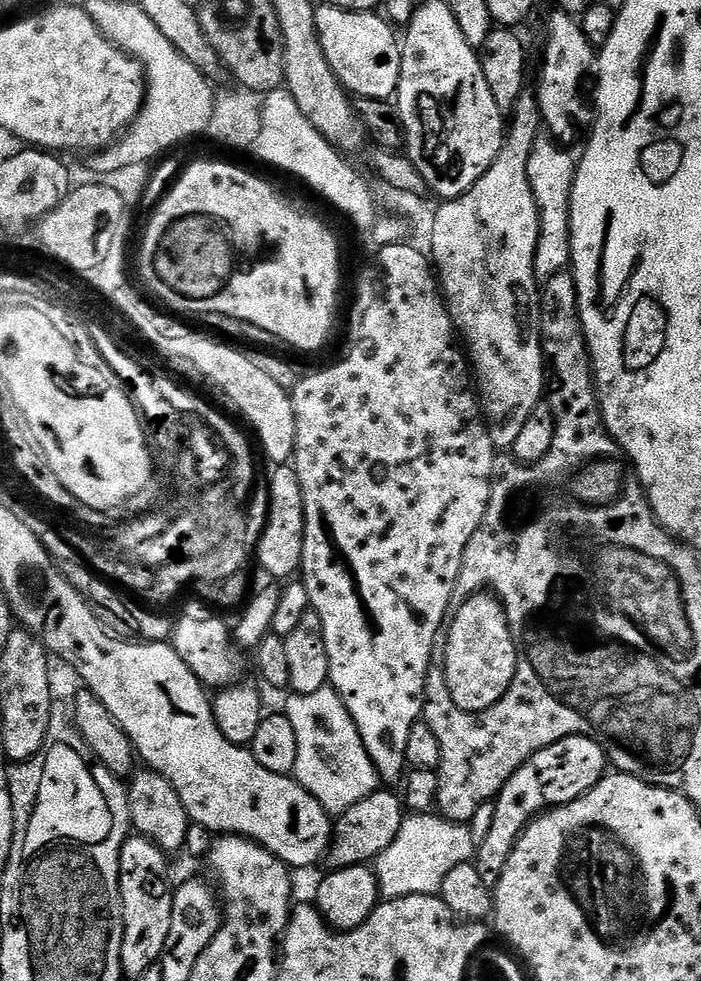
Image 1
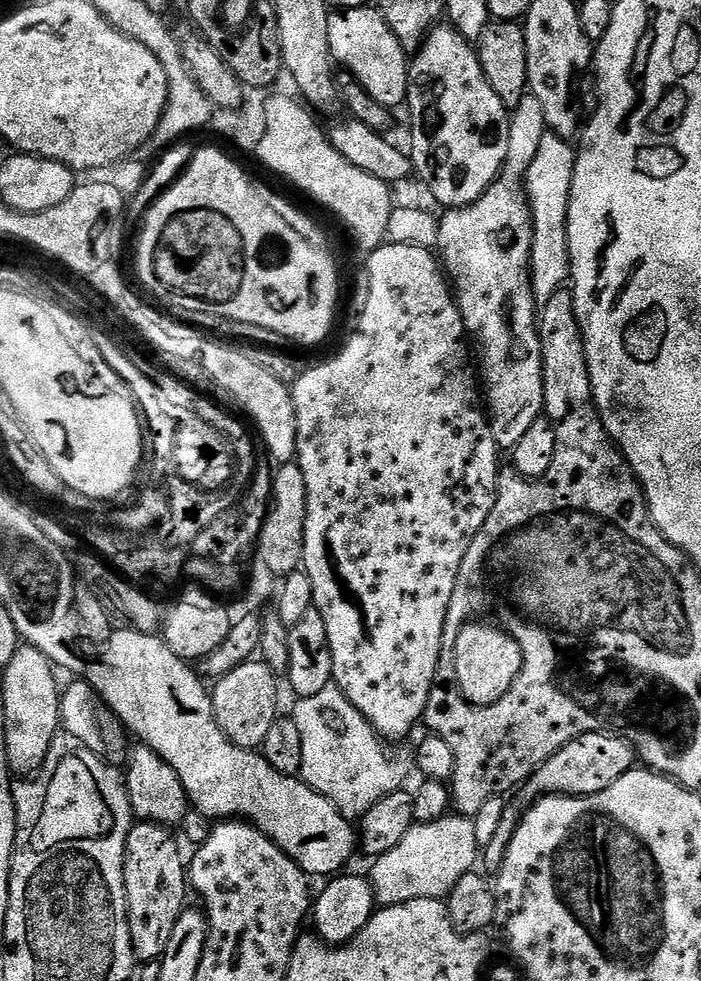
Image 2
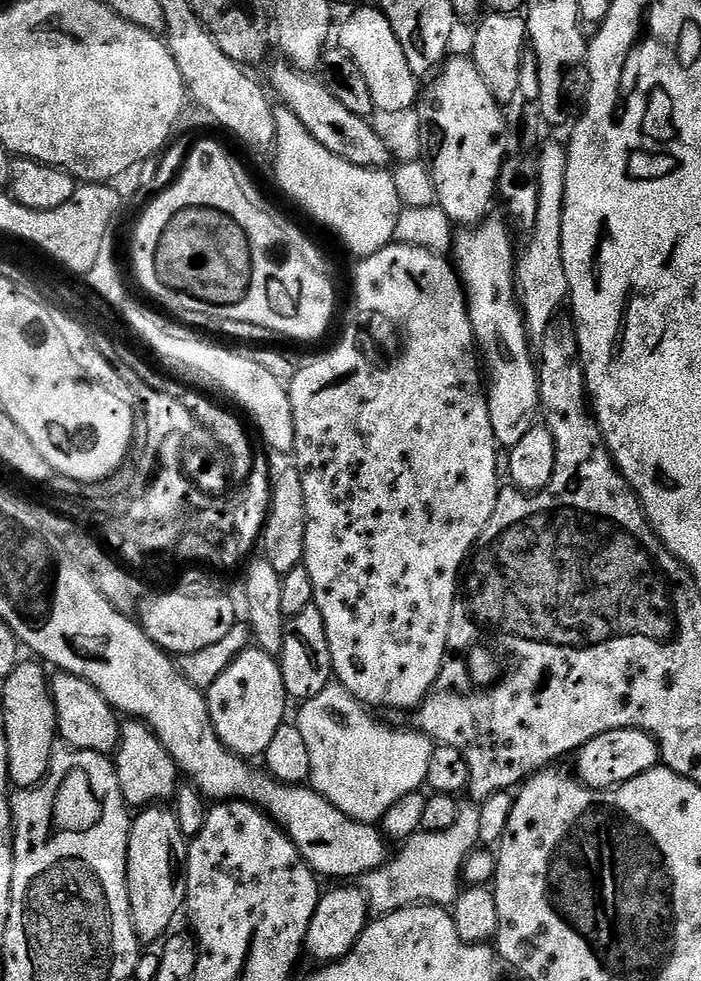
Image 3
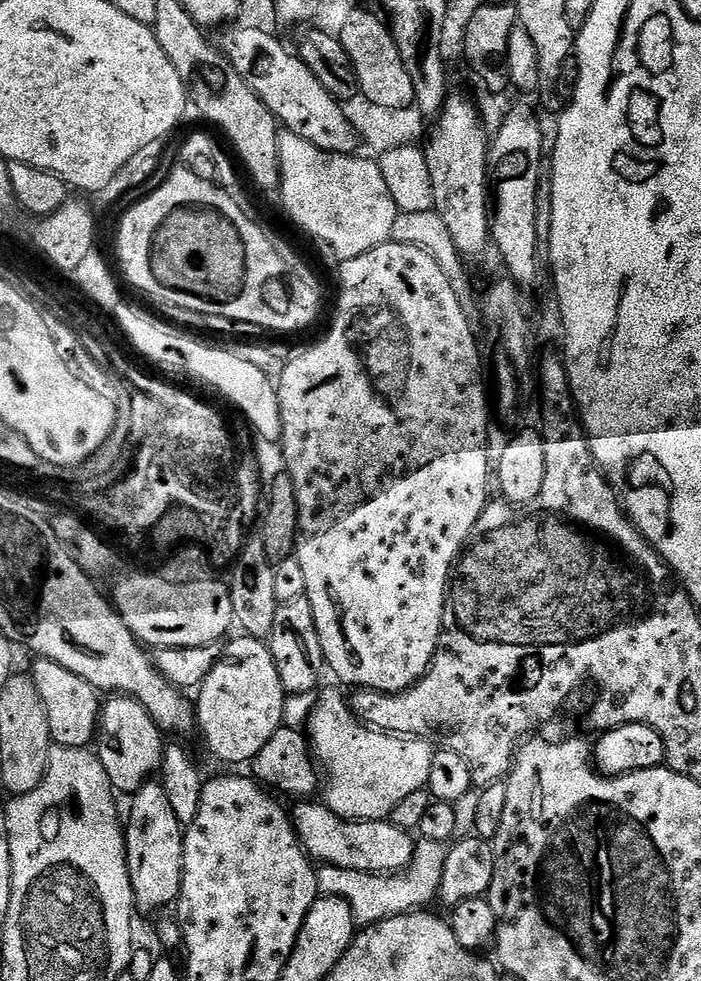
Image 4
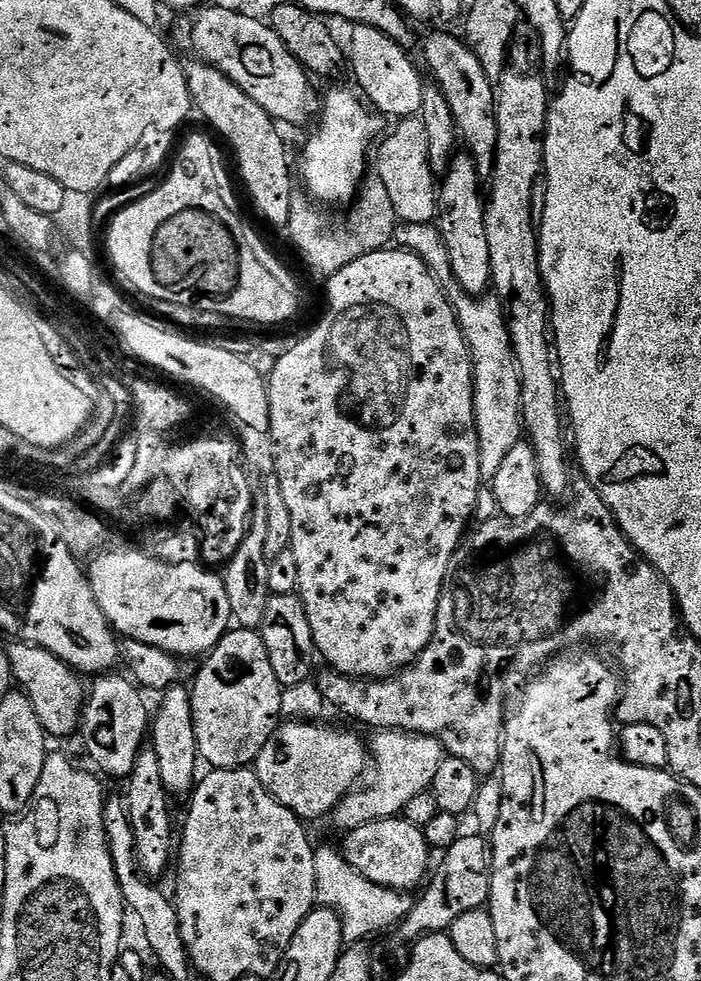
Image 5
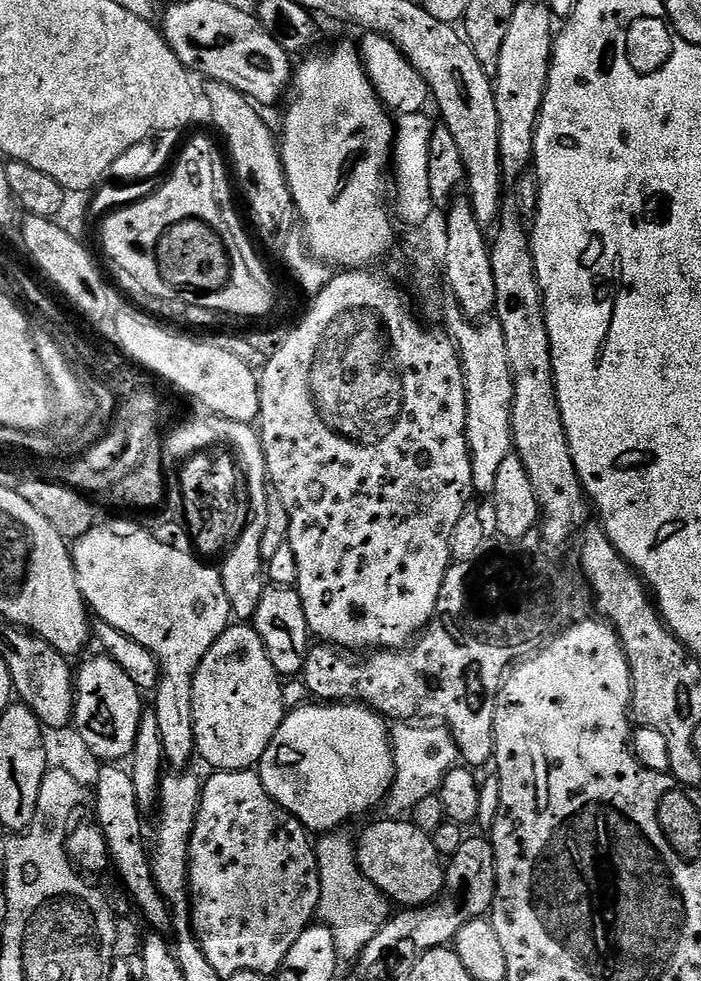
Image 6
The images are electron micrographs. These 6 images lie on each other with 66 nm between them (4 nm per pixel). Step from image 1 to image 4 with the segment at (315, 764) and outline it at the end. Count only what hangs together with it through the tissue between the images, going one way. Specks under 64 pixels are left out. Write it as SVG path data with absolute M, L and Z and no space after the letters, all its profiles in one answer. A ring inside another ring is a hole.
M328 688L315 697L316 705L308 716L307 739L310 741L310 752L318 765L319 771L328 775L328 781L323 781L323 803L327 804L334 814L344 820L388 820L402 798L406 794L414 794L427 789L430 778L430 762L434 751L434 744L428 738L416 738L408 734L389 734L378 732L362 724L352 713L352 705L340 692Z

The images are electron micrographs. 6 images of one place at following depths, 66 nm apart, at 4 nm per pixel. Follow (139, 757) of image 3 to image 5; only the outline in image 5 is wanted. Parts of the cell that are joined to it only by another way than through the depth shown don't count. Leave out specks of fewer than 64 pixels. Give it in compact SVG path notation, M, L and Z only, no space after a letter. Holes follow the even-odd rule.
M104 674L90 684L84 702L84 715L80 717L79 735L84 735L84 748L88 756L101 768L105 777L127 776L134 770L134 762L150 736L150 710L140 697L141 689L127 675Z

